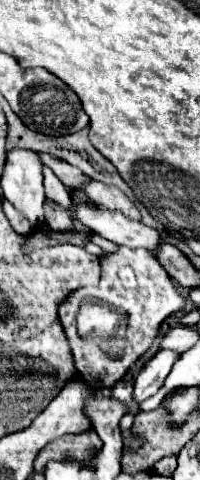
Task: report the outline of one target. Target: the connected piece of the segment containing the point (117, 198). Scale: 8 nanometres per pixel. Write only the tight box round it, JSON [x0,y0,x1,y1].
[74,179,140,221]

